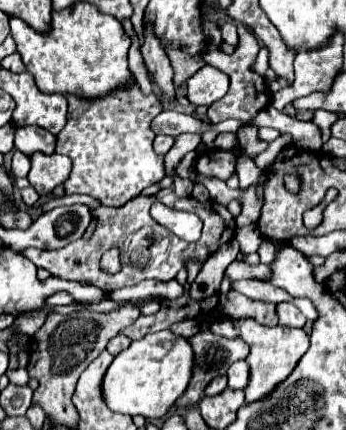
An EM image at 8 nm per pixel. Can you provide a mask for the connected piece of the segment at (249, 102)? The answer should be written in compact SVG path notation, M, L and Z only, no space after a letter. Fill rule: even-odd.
M244 25L238 27L238 45L236 45L236 51L232 55L226 55L222 53L216 45L208 45L204 49L204 61L220 71L224 71L228 77L230 77L230 89L228 93L222 97L222 101L216 101L210 109L208 109L208 119L210 123L220 123L224 119L240 119L240 121L248 121L252 119L258 111L262 111L270 101L272 101L272 93L270 89L266 87L266 81L262 77L258 77L256 73L250 71L250 65L254 63L256 55L260 51L260 45L258 45L258 39L256 35L246 29Z

